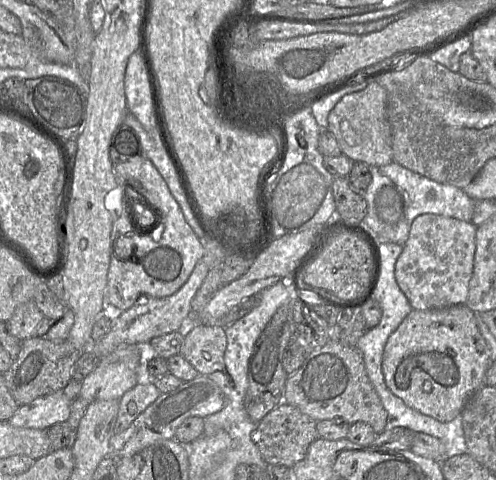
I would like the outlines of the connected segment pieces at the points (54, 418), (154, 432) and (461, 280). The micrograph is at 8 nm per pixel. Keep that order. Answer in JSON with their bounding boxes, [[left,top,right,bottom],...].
[[8,390,71,430],[109,375,224,460],[395,214,476,310]]

